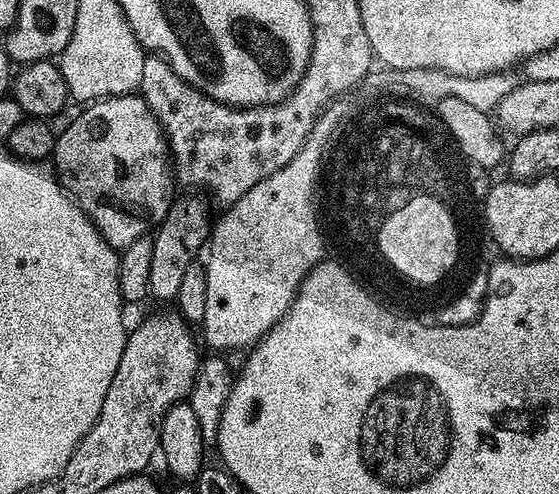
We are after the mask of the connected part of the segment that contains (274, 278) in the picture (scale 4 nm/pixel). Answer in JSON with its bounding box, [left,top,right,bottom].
[201,68,507,354]

